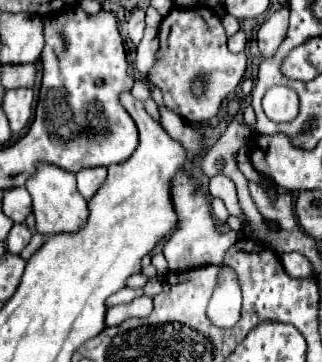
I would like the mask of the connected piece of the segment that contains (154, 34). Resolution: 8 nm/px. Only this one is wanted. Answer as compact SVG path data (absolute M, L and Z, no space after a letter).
M146 28L142 42L138 44L138 52L136 52L136 68L140 70L142 76L148 74L150 66L154 64L154 56L158 50L158 30L156 28Z

